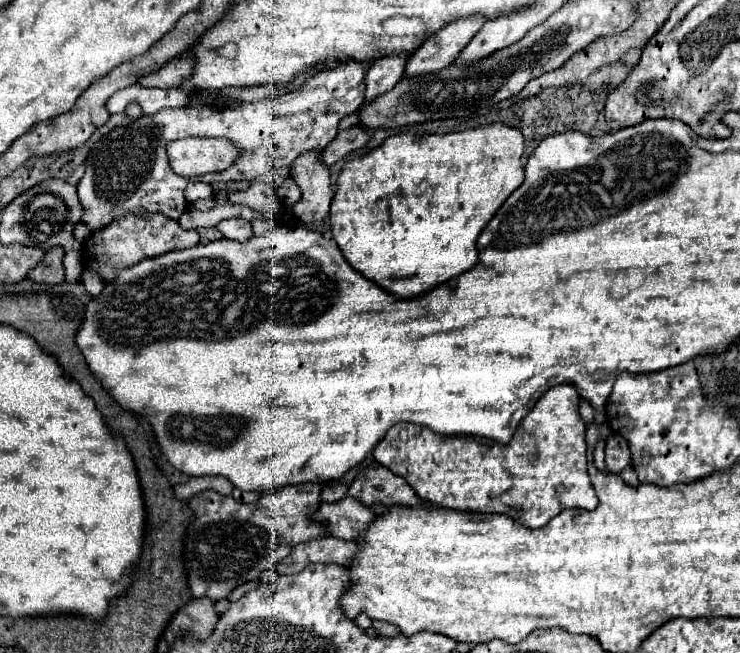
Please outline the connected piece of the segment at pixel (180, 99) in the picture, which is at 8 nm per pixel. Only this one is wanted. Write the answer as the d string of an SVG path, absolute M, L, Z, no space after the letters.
M131 85L115 93L107 101L107 107L111 113L123 113L129 103L139 103L145 115L153 115L163 107L183 107L189 103L189 95L183 91L173 91L173 89L151 89L143 85Z

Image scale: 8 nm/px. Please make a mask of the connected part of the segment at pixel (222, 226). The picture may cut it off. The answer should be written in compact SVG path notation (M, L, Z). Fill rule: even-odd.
M225 219L217 225L217 229L223 233L225 239L233 239L233 241L239 241L239 243L253 237L253 227L245 219Z

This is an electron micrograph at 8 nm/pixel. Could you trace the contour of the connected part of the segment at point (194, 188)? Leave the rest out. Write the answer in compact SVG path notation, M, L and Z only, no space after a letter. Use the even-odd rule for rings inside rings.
M191 183L187 189L187 201L189 203L195 203L197 199L207 199L211 195L213 195L213 189L207 183Z

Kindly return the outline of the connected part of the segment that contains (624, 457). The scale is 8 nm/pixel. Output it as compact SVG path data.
M613 433L607 439L605 445L605 465L611 473L621 473L625 467L631 465L631 455L629 455L629 445L627 439L619 433Z

